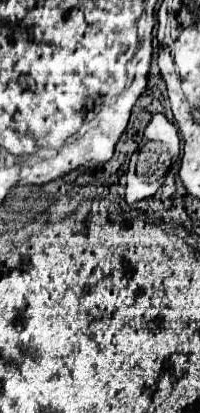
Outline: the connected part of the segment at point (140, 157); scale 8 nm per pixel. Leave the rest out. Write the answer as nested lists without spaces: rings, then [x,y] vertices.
[[[155,114],[151,118],[151,122],[145,128],[143,140],[137,148],[137,152],[133,154],[131,162],[129,162],[129,172],[127,172],[127,186],[125,186],[125,200],[127,204],[133,204],[137,200],[149,198],[153,196],[159,186],[163,184],[163,176],[169,170],[169,166],[173,164],[173,158],[179,156],[179,132],[177,126],[167,120],[163,114]]]

